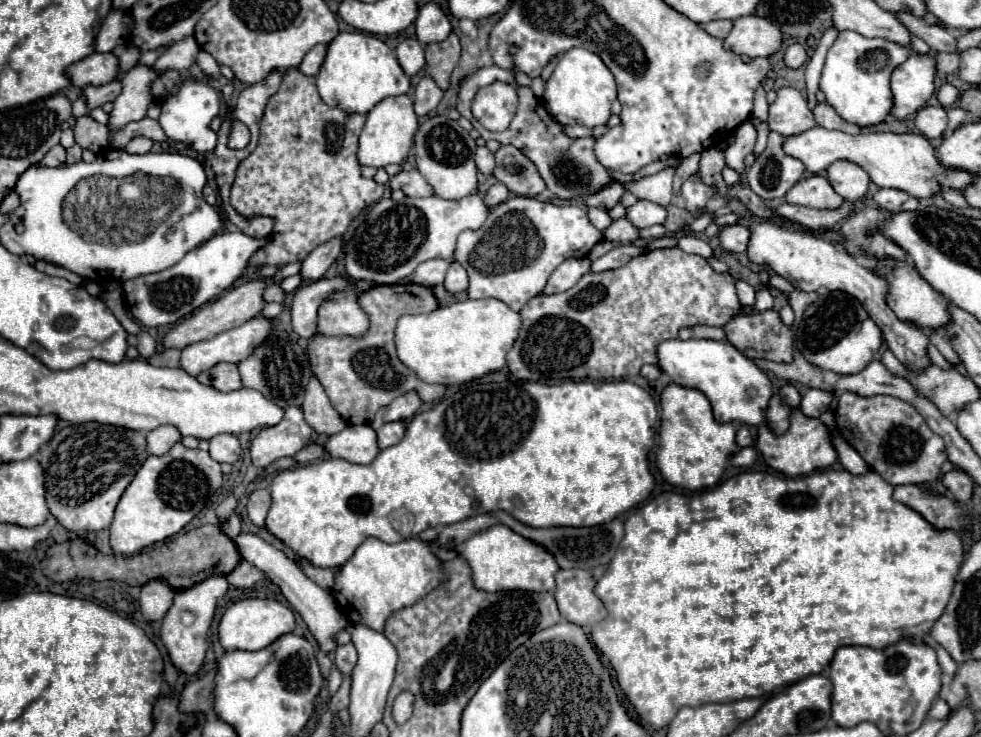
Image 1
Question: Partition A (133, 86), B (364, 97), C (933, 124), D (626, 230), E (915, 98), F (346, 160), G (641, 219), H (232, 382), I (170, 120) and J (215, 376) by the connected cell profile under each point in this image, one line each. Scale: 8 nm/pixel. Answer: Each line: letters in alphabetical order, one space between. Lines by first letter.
A
B
C
D
E
F
G
H J
I

